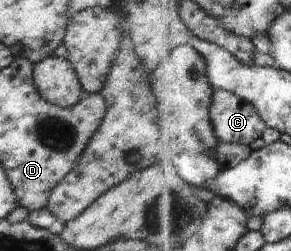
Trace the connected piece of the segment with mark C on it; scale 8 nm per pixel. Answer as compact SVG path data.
M230 90L215 91L211 112L214 134L228 144L252 144L269 127L254 104Z

